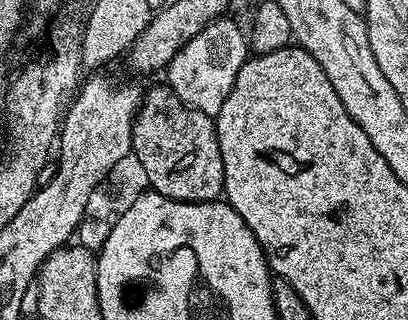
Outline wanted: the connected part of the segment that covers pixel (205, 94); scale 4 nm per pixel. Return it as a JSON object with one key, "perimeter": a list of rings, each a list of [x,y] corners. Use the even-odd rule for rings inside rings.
{"perimeter":[[[229,16],[216,18],[207,23],[191,41],[181,47],[181,51],[169,61],[167,67],[167,84],[191,108],[210,116],[216,116],[219,108],[223,108],[223,100],[231,92],[235,84],[235,76],[239,76],[239,68],[251,56],[251,42],[245,34],[229,19]]]}

